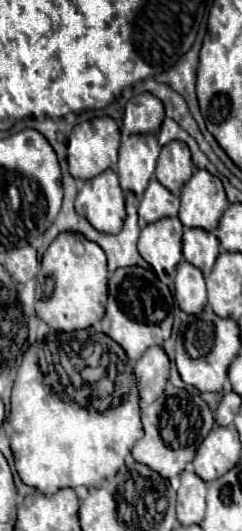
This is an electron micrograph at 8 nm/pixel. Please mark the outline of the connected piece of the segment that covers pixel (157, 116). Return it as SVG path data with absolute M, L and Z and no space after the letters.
M149 92L133 96L123 114L123 134L145 134L145 132L157 132L161 122L165 118L163 104L159 98L155 98Z

